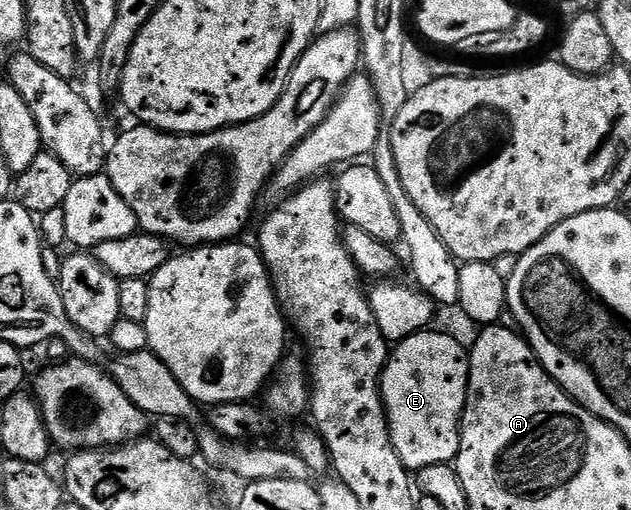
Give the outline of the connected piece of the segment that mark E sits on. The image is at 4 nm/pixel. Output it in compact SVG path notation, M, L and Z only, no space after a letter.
M426 330L416 332L400 341L392 349L391 359L381 374L381 400L385 404L385 417L389 420L391 442L410 470L453 464L457 459L461 441L461 415L465 409L465 395L469 392L469 357L467 348L445 332Z

